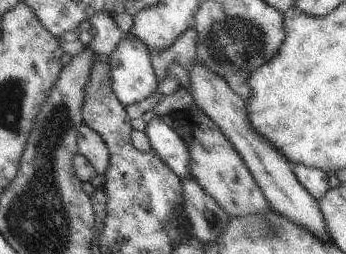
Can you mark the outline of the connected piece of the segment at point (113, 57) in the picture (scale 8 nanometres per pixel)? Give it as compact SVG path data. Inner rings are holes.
M123 34L109 57L112 90L124 106L139 103L156 92L152 55L140 39Z

